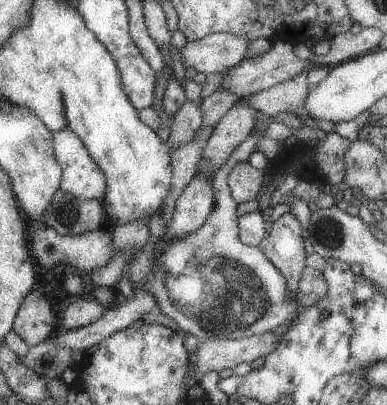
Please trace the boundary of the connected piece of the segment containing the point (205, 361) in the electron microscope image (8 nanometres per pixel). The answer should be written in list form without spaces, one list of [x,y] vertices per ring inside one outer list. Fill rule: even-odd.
[[[273,330],[237,340],[199,341],[190,358],[196,370],[195,379],[198,383],[201,376],[210,370],[217,373],[222,369],[233,369],[241,363],[251,364],[255,359],[272,353],[279,341]]]

